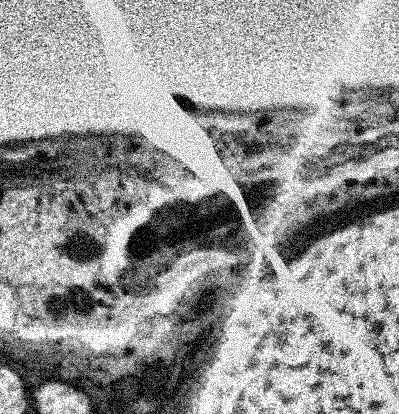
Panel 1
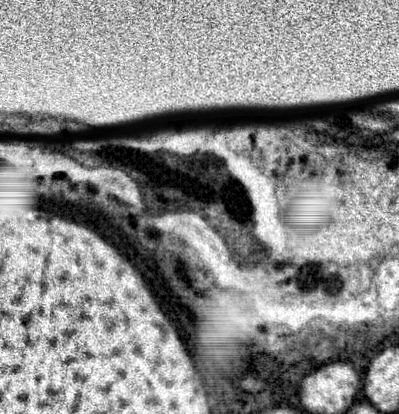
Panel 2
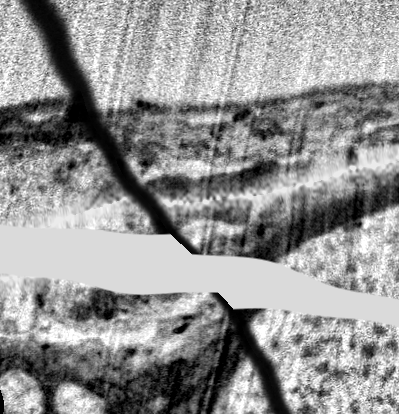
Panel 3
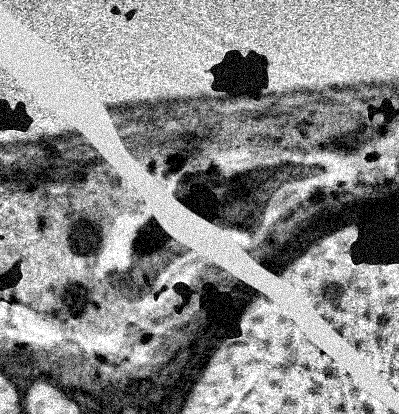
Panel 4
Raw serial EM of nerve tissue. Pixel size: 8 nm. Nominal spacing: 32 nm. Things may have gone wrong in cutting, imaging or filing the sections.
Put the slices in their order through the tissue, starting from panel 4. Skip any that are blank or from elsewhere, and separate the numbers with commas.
4, 3, 2, 1

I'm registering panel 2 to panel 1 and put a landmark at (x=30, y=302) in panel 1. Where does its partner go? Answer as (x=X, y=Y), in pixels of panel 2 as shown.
(x=360, y=282)

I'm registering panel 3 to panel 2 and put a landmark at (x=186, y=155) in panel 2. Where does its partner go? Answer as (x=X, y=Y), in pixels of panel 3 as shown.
(x=188, y=180)

